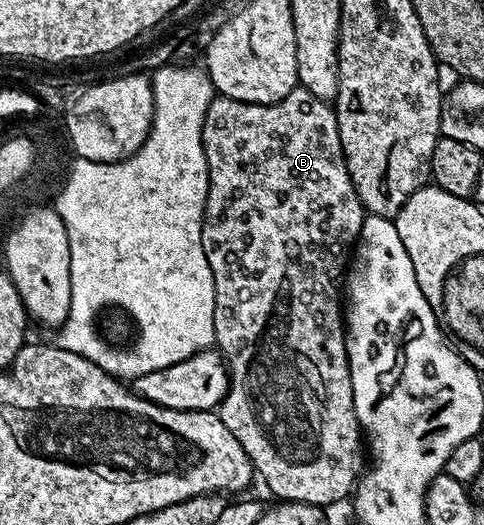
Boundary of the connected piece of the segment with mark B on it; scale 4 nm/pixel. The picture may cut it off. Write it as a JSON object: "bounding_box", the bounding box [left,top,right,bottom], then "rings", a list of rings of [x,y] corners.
{"bounding_box":[201,88,367,508],"rings":[[[300,88],[293,90],[283,101],[270,106],[217,96],[207,108],[207,116],[203,120],[203,148],[209,169],[209,191],[201,243],[207,256],[207,264],[211,264],[211,276],[215,284],[215,346],[229,367],[229,390],[220,404],[219,417],[231,436],[235,436],[235,440],[243,444],[243,452],[247,452],[253,462],[256,477],[265,481],[266,488],[277,497],[274,499],[330,508],[329,506],[344,498],[346,501],[352,495],[367,462],[363,453],[361,425],[355,414],[355,400],[351,392],[351,372],[343,321],[343,275],[357,237],[360,236],[367,211],[347,172],[343,144],[339,140],[336,109],[330,103],[319,100],[319,96],[311,96],[311,92]]]}

